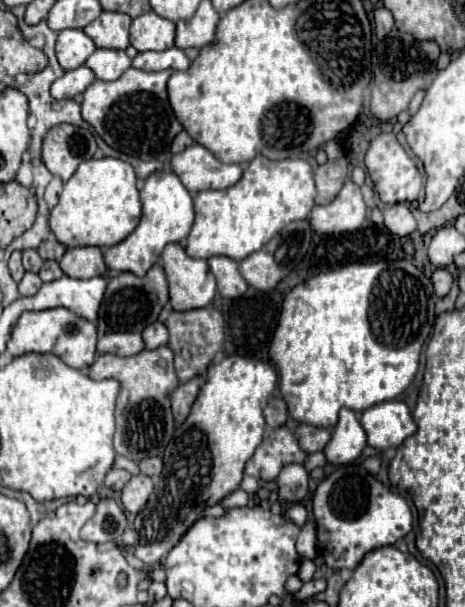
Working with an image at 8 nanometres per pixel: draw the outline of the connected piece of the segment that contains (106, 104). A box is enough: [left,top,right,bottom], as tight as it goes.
[83,68,183,160]

